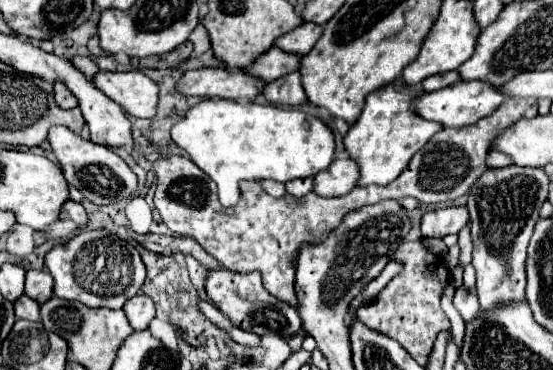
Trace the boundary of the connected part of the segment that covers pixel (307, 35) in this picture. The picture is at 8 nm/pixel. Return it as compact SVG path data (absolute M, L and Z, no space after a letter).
M302 23L294 31L278 37L274 41L274 47L282 49L282 51L288 51L288 53L296 53L296 55L306 55L316 45L320 35L322 35L322 27L320 25Z

